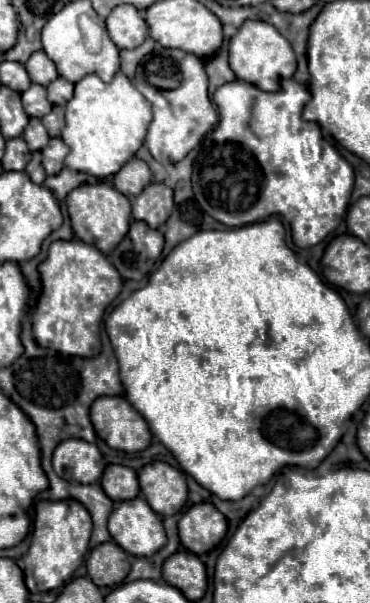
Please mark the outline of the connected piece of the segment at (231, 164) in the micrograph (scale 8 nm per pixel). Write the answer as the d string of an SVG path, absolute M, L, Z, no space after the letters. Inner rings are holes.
M234 80L220 86L212 98L218 106L220 122L204 138L192 174L194 196L202 210L226 226L252 224L278 214L290 224L292 240L300 248L310 248L332 234L348 210L354 170L346 160L332 158L330 152L326 152L324 158L324 138L320 134L320 126L302 120L302 110L310 100L308 88L296 80L282 80L280 90L264 92L254 84Z

